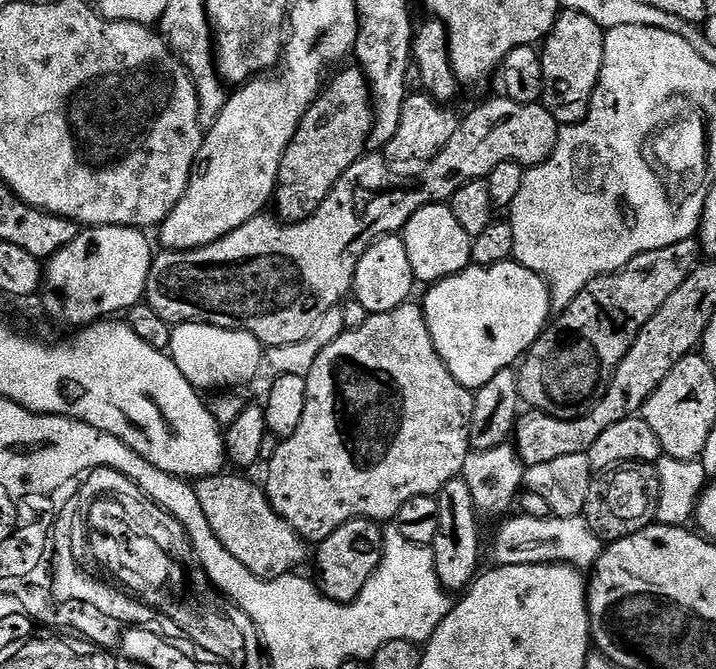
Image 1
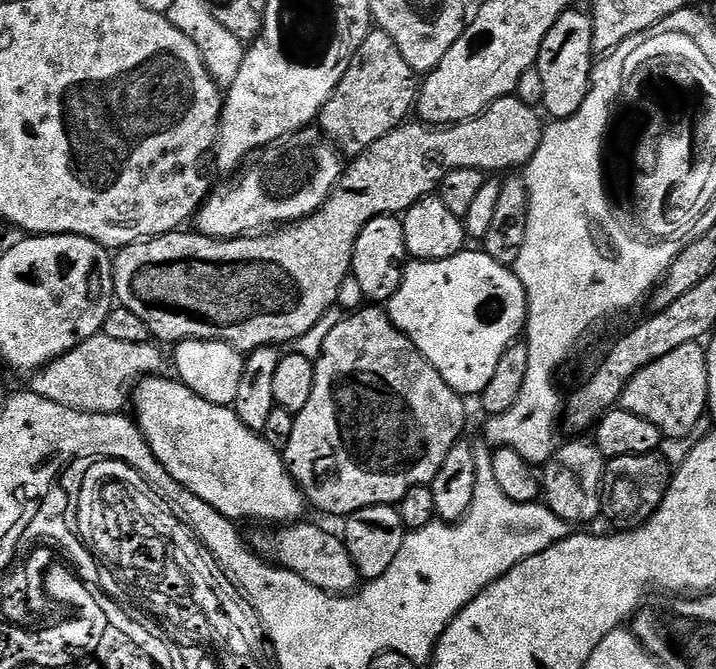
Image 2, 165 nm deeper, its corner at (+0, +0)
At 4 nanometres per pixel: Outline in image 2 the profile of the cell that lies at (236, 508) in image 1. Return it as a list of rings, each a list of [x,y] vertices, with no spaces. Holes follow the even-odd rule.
[[[293,522],[277,527],[275,530],[264,530],[256,536],[255,551],[267,558],[271,563],[287,568],[288,571],[298,574],[306,582],[316,588],[333,594],[352,594],[361,587],[362,577],[350,550],[343,539],[316,524]]]

